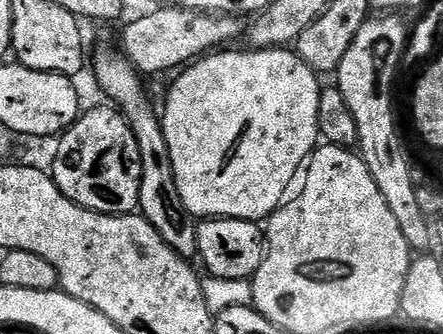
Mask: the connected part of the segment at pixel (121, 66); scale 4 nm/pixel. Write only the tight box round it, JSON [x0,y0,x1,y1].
[94,49,198,259]

